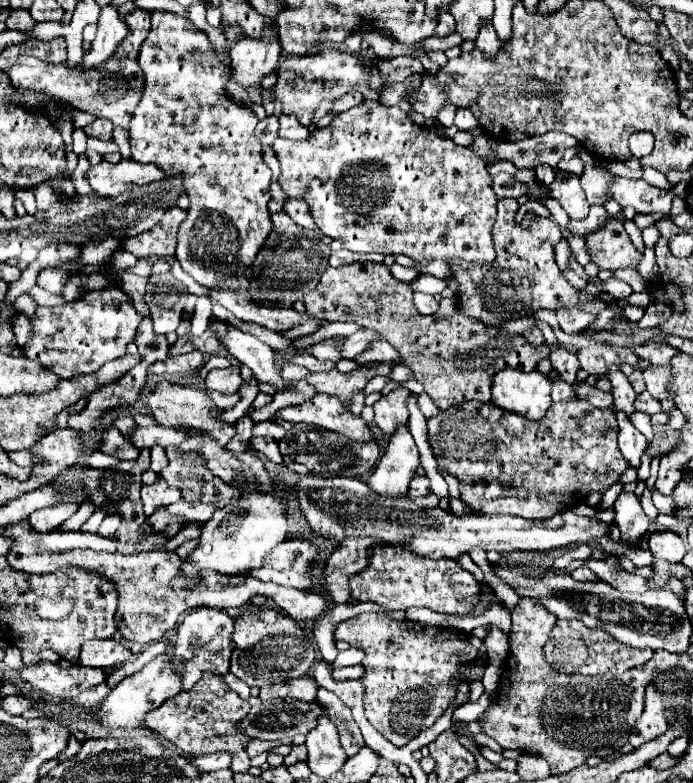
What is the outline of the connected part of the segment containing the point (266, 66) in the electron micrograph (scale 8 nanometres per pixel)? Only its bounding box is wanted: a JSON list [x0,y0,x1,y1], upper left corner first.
[230,25,280,85]

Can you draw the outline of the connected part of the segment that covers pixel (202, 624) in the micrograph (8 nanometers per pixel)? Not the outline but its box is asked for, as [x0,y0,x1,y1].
[170,607,234,691]

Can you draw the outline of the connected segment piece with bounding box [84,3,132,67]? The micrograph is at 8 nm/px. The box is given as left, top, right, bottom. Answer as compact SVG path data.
M112 3L102 7L98 19L98 33L92 41L90 53L84 55L84 67L96 67L104 63L118 49L124 37L128 37L128 33L132 33L130 25L124 21L118 7Z

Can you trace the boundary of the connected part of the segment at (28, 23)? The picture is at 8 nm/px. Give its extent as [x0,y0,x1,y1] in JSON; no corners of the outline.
[6,9,34,31]

